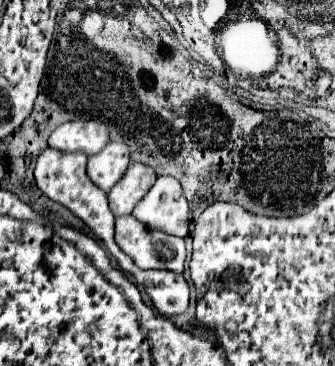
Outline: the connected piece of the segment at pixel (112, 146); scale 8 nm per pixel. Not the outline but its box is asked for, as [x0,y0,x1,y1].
[87,142,129,192]

